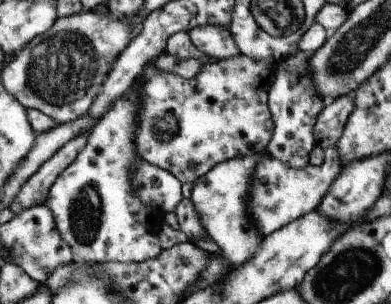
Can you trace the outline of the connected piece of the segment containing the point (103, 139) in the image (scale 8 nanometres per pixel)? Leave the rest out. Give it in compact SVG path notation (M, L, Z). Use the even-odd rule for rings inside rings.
M134 80L122 96L112 101L107 111L92 125L83 149L78 151L75 159L65 166L49 188L45 206L50 209L55 227L61 239L69 246L71 259L75 262L132 264L154 258L162 250L158 234L151 232L151 227L148 227L157 212L151 207L144 207L144 203L132 190L132 172L139 157L134 151L139 89L138 81Z

